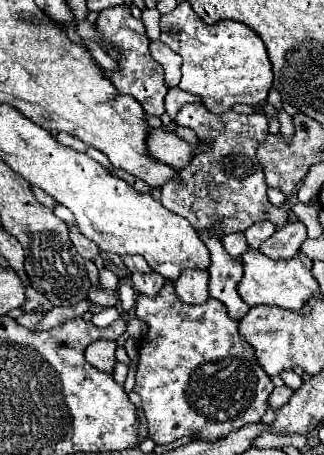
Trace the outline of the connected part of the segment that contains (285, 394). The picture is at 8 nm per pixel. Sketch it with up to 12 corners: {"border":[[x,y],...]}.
{"border":[[285,384],[275,388],[269,400],[271,408],[289,402],[293,388]]}

